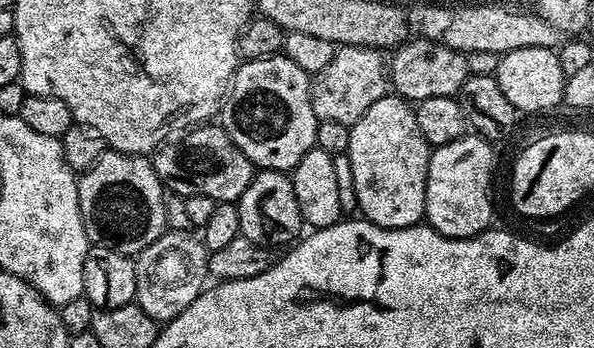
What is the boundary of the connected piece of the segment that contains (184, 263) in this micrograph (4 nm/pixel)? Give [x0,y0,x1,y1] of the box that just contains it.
[136,229,208,324]

